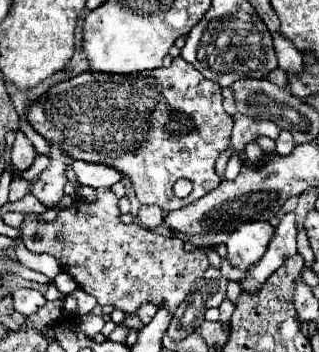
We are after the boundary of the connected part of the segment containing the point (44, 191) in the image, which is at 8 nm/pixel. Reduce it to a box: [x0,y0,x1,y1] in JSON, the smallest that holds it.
[31,145,69,207]

